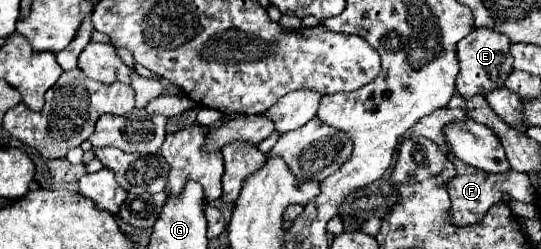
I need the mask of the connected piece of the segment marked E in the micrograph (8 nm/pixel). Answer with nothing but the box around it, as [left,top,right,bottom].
[456,28,512,98]

